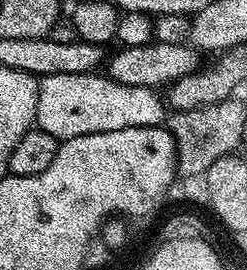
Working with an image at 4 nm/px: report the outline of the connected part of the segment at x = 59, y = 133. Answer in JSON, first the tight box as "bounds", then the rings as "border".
{"bounds":[36,72,167,142],"border":[[[93,72],[83,74],[51,74],[40,77],[37,89],[36,127],[51,134],[58,142],[79,138],[83,134],[99,134],[107,130],[127,130],[135,126],[155,128],[167,120],[167,104],[156,91],[143,86],[123,86],[108,75],[97,76]]]}

